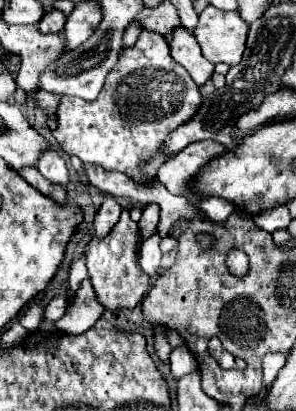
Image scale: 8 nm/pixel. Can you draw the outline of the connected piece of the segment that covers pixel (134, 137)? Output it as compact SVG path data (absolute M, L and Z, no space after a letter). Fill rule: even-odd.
M142 31L136 45L120 53L120 61L116 63L116 69L108 73L104 89L100 91L100 97L96 101L82 101L78 97L60 99L60 107L56 111L58 129L52 131L52 135L60 143L60 149L66 155L72 153L80 157L82 163L96 163L108 171L126 173L136 183L140 183L140 179L144 179L146 173L148 177L150 175L156 177L158 167L166 161L166 157L160 153L162 143L174 129L184 125L200 105L202 105L200 87L192 81L192 77L188 77L188 71L176 65L176 61L170 57L170 47L166 37L162 37L160 33ZM144 159L150 159L152 163L146 167L140 167L140 161Z

